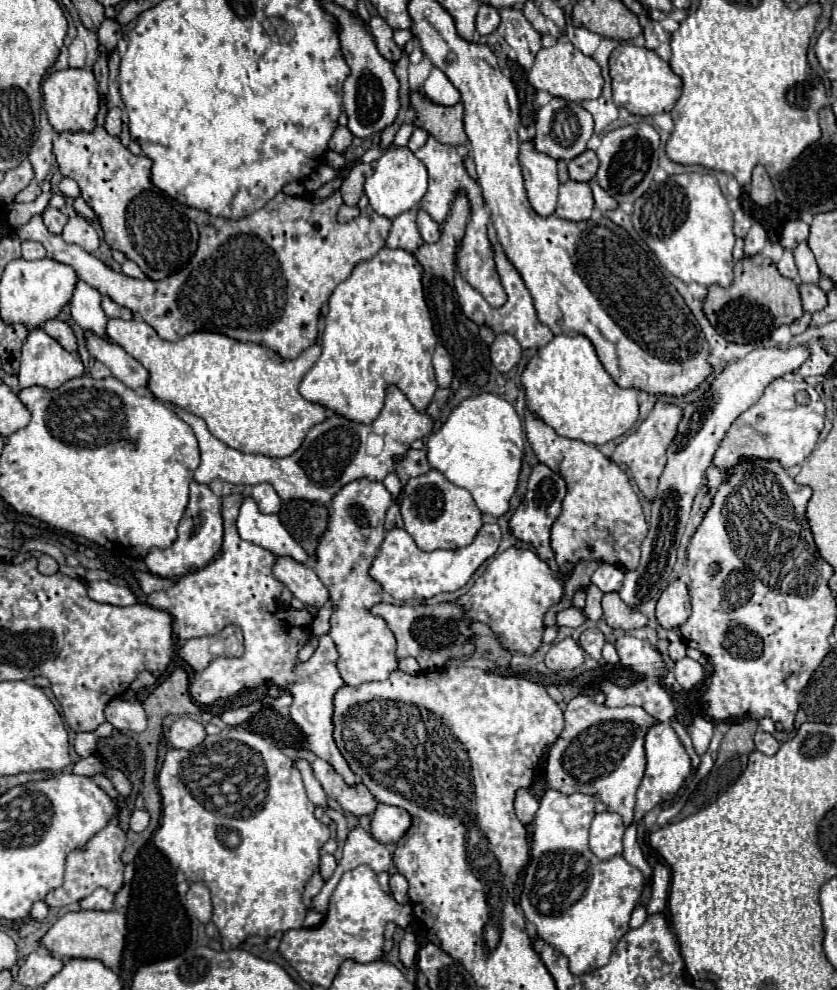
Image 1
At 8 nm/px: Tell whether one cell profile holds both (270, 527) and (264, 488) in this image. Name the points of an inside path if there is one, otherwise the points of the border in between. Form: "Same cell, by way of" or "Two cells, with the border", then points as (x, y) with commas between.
Two cells, with the border (249, 494), (252, 496), (252, 499), (254, 499), (254, 501), (257, 503), (258, 509), (262, 513), (279, 514)

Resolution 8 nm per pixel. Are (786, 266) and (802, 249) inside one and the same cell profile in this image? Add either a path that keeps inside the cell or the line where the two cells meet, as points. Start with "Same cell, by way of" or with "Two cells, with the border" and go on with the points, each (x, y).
Two cells, with the border (793, 250), (795, 264), (798, 268), (801, 284)

